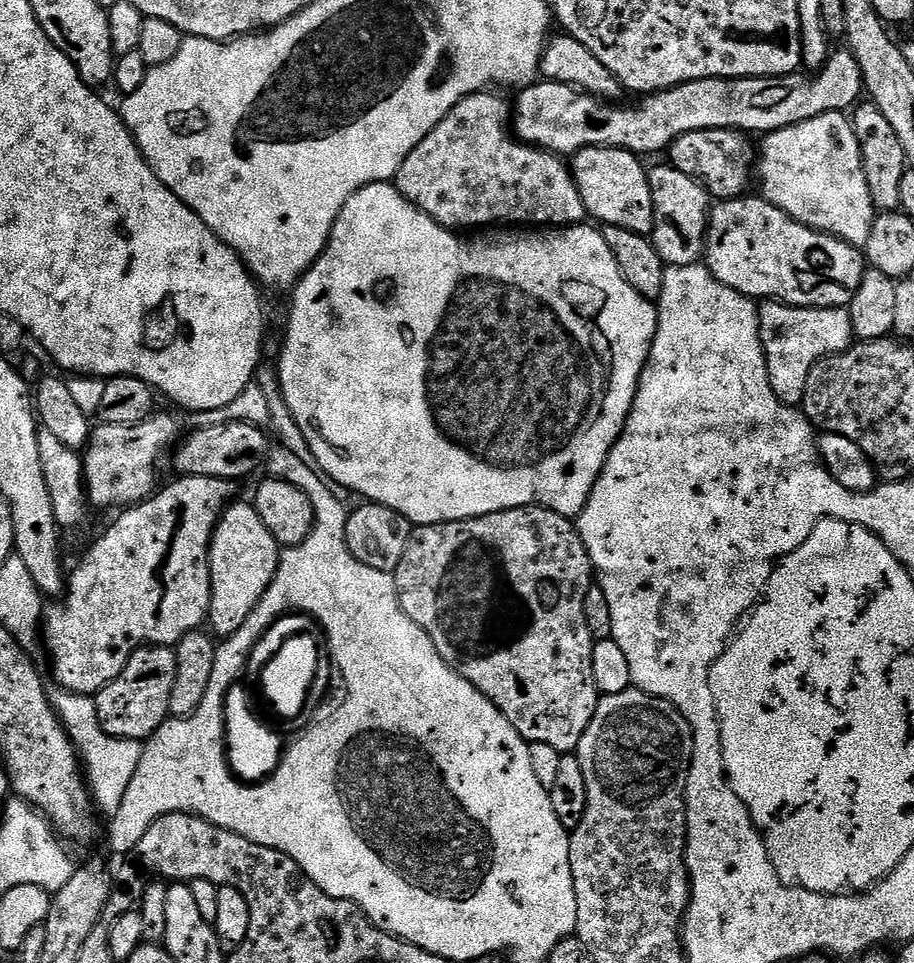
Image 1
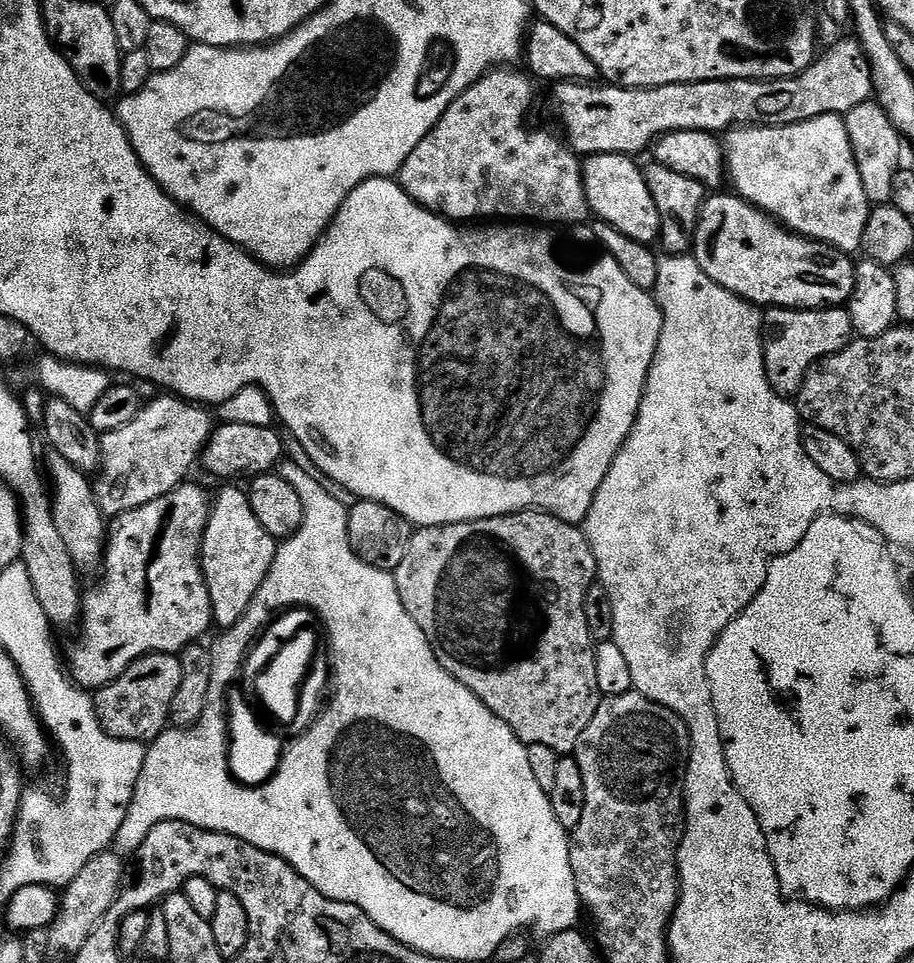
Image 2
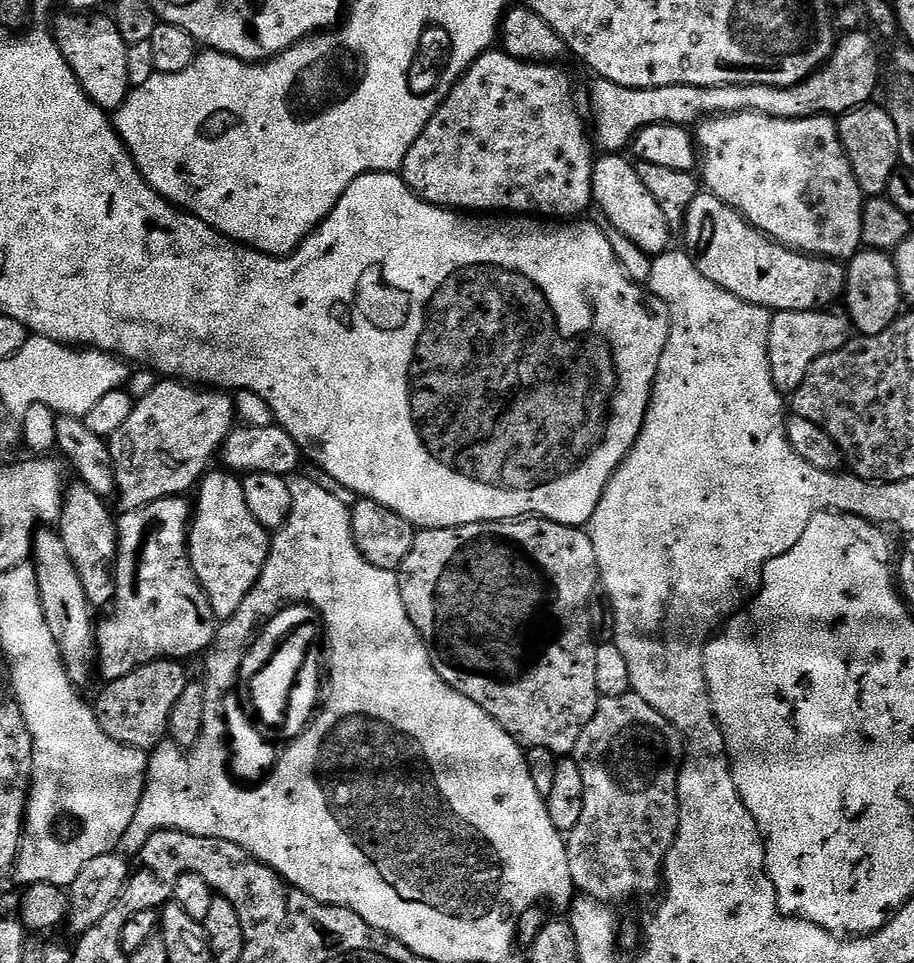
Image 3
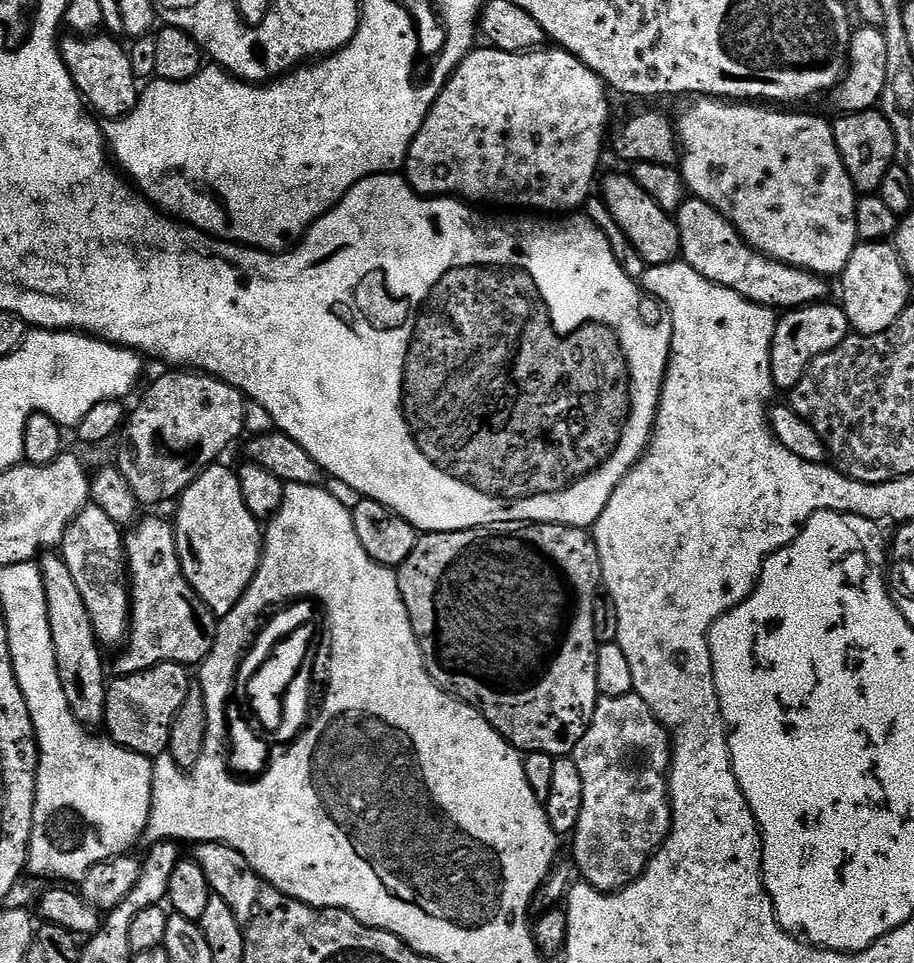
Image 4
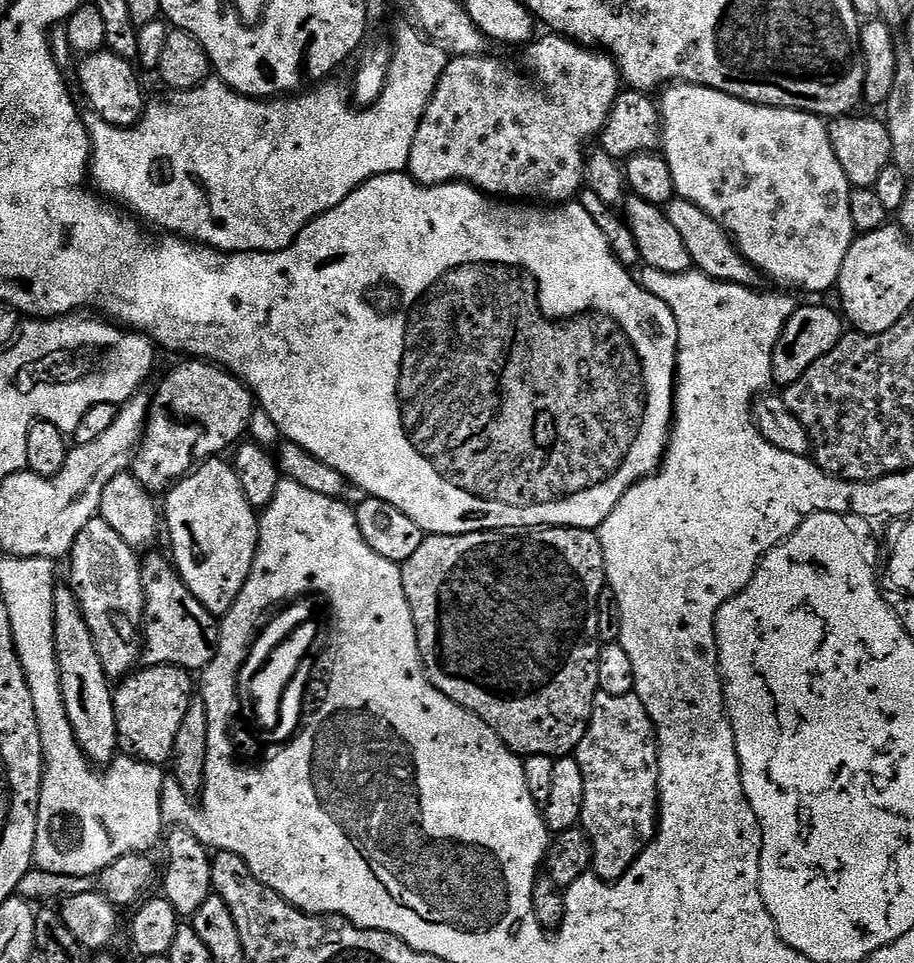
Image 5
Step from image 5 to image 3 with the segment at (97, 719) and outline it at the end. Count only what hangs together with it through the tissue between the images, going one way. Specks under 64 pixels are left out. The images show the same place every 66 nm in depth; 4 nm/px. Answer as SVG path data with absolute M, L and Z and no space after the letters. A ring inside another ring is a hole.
M48 526L37 527L32 538L32 569L38 574L38 598L42 598L42 618L46 618L46 626L50 626L50 634L54 634L54 642L60 651L62 662L66 666L66 674L77 689L84 687L98 672L96 655L96 628L92 615L92 603L86 598L86 590L78 578L78 570L74 570L74 562L66 551L66 542L62 542L59 531Z

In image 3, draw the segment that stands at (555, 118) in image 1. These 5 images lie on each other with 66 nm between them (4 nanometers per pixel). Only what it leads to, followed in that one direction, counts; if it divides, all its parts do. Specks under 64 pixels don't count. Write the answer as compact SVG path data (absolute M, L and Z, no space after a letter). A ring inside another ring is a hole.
M852 32L849 36L841 35L836 50L832 53L832 57L828 60L827 65L821 68L820 71L815 72L814 75L808 76L801 84L795 84L792 88L779 88L778 86L770 86L769 84L727 84L726 86L690 86L689 84L679 84L678 86L662 86L661 88L627 88L626 86L618 86L609 80L597 79L595 81L596 85L592 88L592 112L596 115L596 128L594 124L595 147L604 154L620 154L631 145L632 141L635 140L636 135L638 135L646 126L654 126L655 124L682 124L685 126L692 126L697 122L703 121L705 118L711 118L714 116L733 116L739 112L761 112L762 115L769 116L770 118L786 118L787 120L801 120L802 118L810 118L811 116L830 116L833 118L839 118L843 116L845 112L849 112L858 106L867 104L873 99L873 97L875 97L872 95L876 92L876 79L880 76L880 68L876 65L877 41L873 39L871 35L869 36L870 37L864 32Z

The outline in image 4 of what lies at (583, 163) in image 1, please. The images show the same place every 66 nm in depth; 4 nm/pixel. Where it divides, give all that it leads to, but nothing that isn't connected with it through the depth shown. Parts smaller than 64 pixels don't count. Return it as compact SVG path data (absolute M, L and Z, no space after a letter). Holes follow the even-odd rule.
M631 175L608 176L605 180L603 177L602 188L603 184L602 198L610 214L614 214L614 222L618 222L626 238L634 242L634 250L642 254L645 265L670 264L681 255L680 232L676 229L675 219L664 212L662 206L658 206L658 202L654 202L654 198L650 198L650 194L646 194Z

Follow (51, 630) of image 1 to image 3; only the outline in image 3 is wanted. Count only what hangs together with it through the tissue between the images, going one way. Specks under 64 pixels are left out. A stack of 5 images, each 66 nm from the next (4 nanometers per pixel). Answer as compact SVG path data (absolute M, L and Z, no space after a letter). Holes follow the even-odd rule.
M171 496L162 498L158 502L150 502L144 508L124 512L116 520L116 571L114 579L116 581L116 599L110 605L112 617L109 620L99 621L96 628L96 655L98 657L98 672L105 681L117 680L126 674L130 674L140 664L149 664L151 660L163 658L165 660L187 661L187 656L196 656L207 653L215 645L218 639L218 621L198 578L192 573L192 563L188 561L188 529L190 527L190 517L193 515L194 508L191 503L187 504L184 496Z

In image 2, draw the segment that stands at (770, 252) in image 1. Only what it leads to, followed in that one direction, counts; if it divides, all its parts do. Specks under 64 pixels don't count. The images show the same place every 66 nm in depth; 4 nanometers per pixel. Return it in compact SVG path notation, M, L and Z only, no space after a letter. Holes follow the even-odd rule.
M712 194L705 199L698 218L698 230L694 234L694 242L692 243L696 261L698 266L702 266L706 278L714 278L714 282L720 288L730 290L735 296L741 296L743 300L757 306L767 306L768 308L835 308L847 305L848 299L854 294L854 286L856 285L856 264L849 253L840 252L837 248L830 247L829 244L823 244L817 240L808 240L804 236L798 236L796 233L788 231L783 224L773 220L767 212L761 208L756 208L742 199L741 196L735 194L729 194L729 196L716 195L720 194Z

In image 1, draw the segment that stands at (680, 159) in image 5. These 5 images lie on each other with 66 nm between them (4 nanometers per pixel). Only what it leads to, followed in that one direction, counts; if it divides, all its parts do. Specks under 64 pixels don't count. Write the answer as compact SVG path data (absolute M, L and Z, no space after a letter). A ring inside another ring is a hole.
M824 112L818 118L769 132L763 140L764 145L758 148L758 180L764 183L763 199L781 208L790 218L863 249L870 238L878 209L870 198L870 186L866 186L860 143L852 129L851 119L843 112Z

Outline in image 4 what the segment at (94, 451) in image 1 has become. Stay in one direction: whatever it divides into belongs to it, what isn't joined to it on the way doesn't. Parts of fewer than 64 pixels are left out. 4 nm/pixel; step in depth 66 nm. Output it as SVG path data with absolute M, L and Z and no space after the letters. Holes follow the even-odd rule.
M168 370L148 388L136 409L131 409L122 428L118 467L140 506L175 501L196 481L196 477L221 459L232 440L245 435L244 410L246 397L224 380L195 370Z

